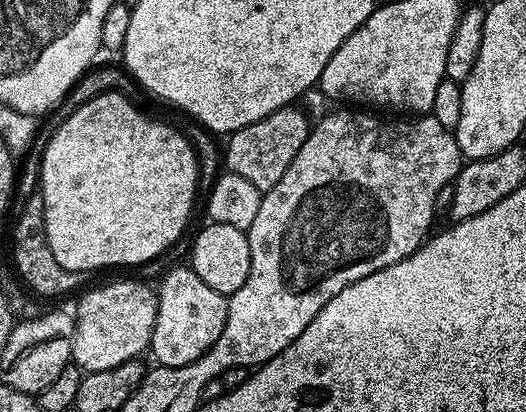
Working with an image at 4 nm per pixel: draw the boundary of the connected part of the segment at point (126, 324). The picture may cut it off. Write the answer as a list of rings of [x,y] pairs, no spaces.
[[[120,279],[87,291],[79,296],[80,304],[74,310],[76,336],[72,339],[72,363],[87,373],[139,360],[140,354],[143,351],[145,354],[152,345],[154,321],[158,317],[157,292],[136,279]]]

